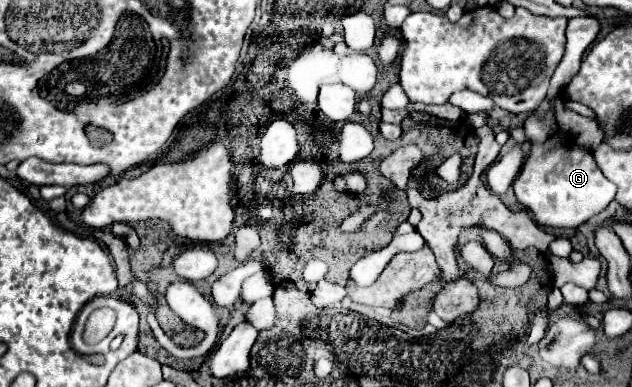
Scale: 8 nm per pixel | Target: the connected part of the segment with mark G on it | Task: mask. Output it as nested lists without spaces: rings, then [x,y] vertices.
[[[564,141],[564,145],[548,153],[542,149],[542,143],[532,143],[532,153],[512,187],[518,203],[530,209],[540,225],[568,229],[578,229],[590,217],[604,211],[616,195],[616,185],[604,177],[592,153],[570,141]]]

